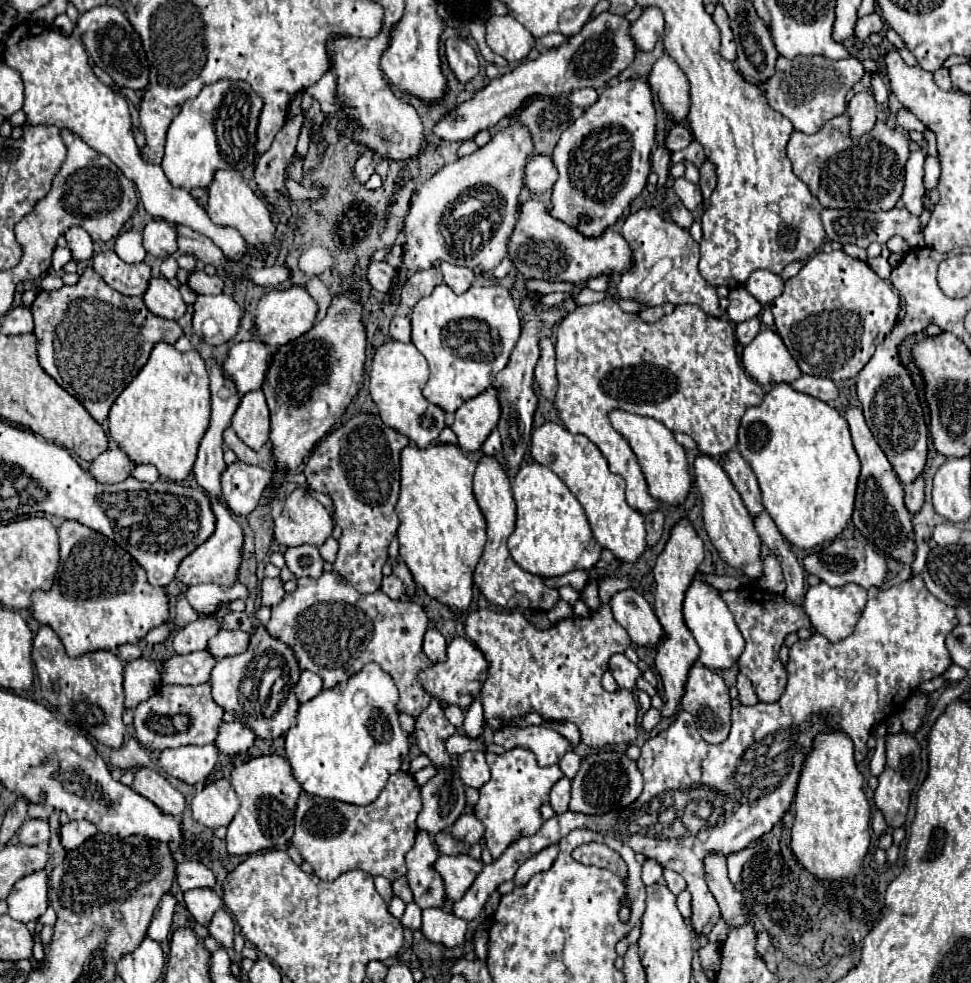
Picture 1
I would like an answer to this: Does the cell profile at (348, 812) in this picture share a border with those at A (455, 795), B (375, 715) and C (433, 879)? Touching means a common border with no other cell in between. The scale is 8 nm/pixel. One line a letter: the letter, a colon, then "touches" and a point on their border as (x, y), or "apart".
A: touches (419, 810)
B: touches (351, 803)
C: touches (407, 853)

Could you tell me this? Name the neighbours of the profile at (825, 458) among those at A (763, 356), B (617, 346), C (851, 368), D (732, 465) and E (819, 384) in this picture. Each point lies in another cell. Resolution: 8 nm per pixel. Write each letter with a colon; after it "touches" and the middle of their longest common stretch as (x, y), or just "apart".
A: touches (779, 382)
B: touches (743, 415)
C: apart
D: touches (755, 477)
E: touches (809, 395)

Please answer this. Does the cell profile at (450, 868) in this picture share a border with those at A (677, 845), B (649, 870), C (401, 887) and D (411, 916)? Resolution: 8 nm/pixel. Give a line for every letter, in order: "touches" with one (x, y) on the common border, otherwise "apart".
A: touches (470, 885)
B: apart
C: apart
D: apart

